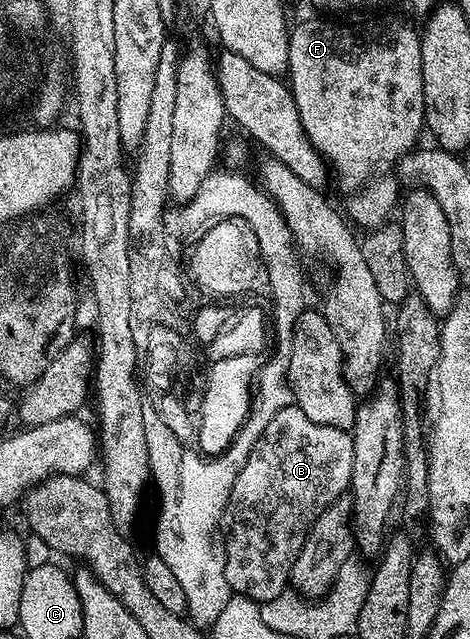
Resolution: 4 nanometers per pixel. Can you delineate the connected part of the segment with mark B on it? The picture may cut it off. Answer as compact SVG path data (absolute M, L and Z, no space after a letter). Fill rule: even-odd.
M296 404L275 413L241 466L239 476L235 476L231 496L225 499L225 511L219 523L219 534L225 548L227 584L233 594L242 594L252 602L262 604L286 593L292 565L313 522L349 490L352 463L353 436L350 431L315 424L315 420L307 420L307 415Z

